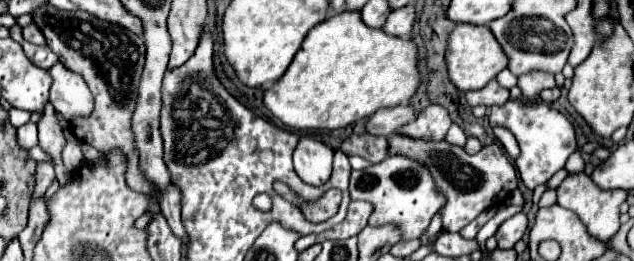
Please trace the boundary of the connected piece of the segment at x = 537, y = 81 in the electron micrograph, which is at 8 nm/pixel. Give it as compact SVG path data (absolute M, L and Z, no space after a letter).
M535 70L535 72L523 74L523 76L519 78L517 86L521 88L523 96L527 96L527 98L535 98L535 96L539 96L541 90L545 90L545 88L553 88L553 86L555 86L555 78L553 78L553 74Z

